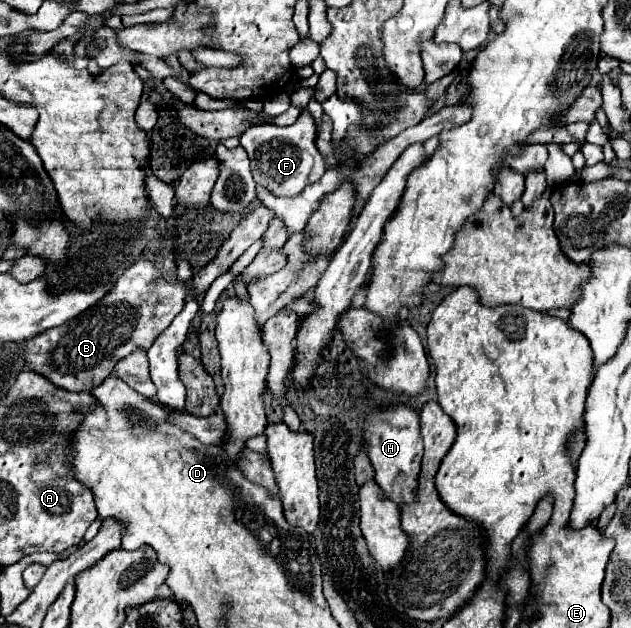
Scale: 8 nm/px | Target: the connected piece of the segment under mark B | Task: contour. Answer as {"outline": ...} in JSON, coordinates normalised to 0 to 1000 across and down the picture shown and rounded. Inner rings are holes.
{"outline":[[[216,417],[187,443],[181,462],[162,475],[155,487],[146,487],[105,519],[79,522],[29,548],[41,586],[111,624],[143,624],[143,615],[158,615],[187,573],[216,554],[235,557],[292,490],[298,465],[285,446],[279,452],[250,449],[241,468],[235,468],[238,443],[250,439],[250,430],[244,430],[238,417]]]}

